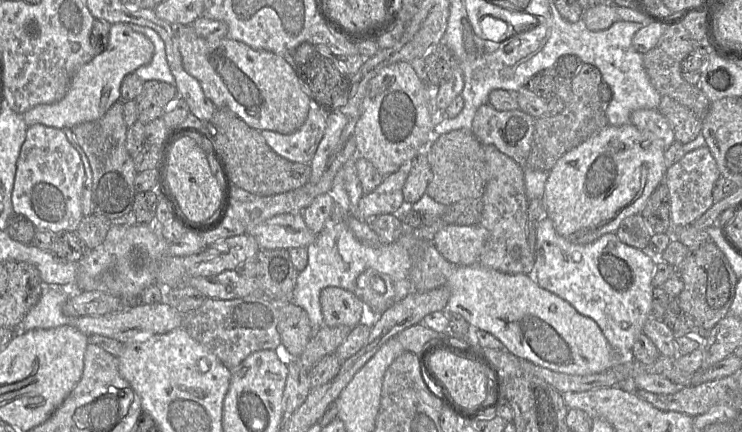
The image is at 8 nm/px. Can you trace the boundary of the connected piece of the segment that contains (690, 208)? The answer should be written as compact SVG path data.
M707 146L685 153L678 162L667 168L664 183L669 190L672 227L692 224L713 205L712 191L720 176L716 161Z

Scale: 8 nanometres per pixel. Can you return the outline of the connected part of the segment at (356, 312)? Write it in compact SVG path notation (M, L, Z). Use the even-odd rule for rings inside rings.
M328 286L320 292L324 325L355 327L363 316L364 302L353 292Z

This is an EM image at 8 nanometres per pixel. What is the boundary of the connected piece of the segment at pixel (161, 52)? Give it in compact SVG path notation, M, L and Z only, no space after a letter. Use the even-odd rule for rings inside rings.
M129 24L132 29L146 36L154 45L154 53L151 62L141 66L134 72L142 81L157 80L176 85L175 78L169 68L165 52L165 44L153 29L145 26Z

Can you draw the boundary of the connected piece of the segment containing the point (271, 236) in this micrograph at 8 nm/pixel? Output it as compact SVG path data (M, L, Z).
M302 213L278 214L249 230L260 249L307 247L317 234L306 225Z

